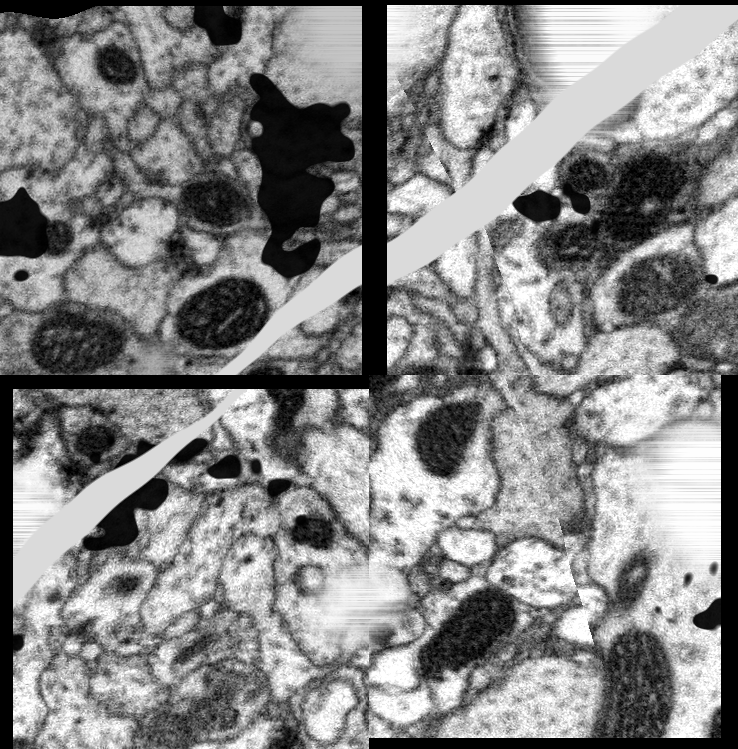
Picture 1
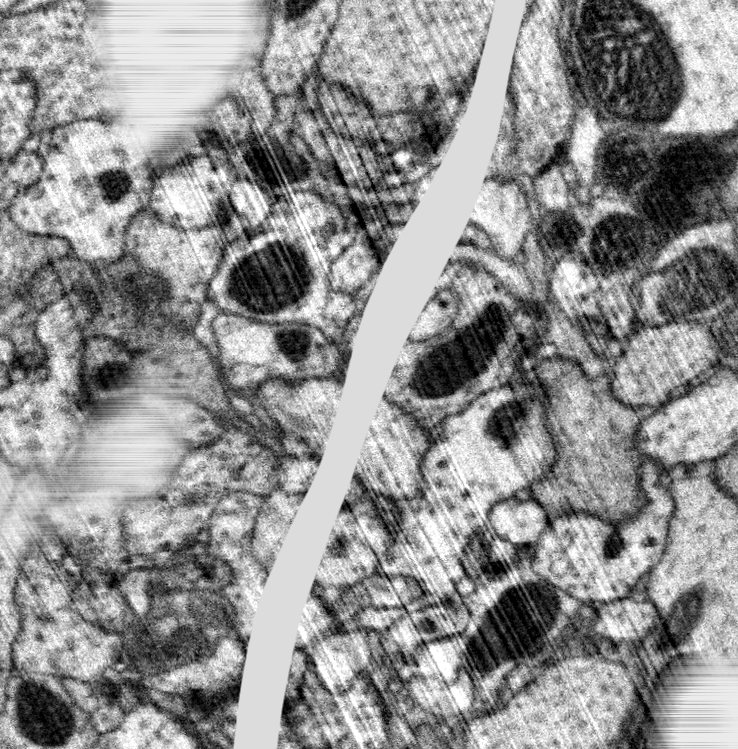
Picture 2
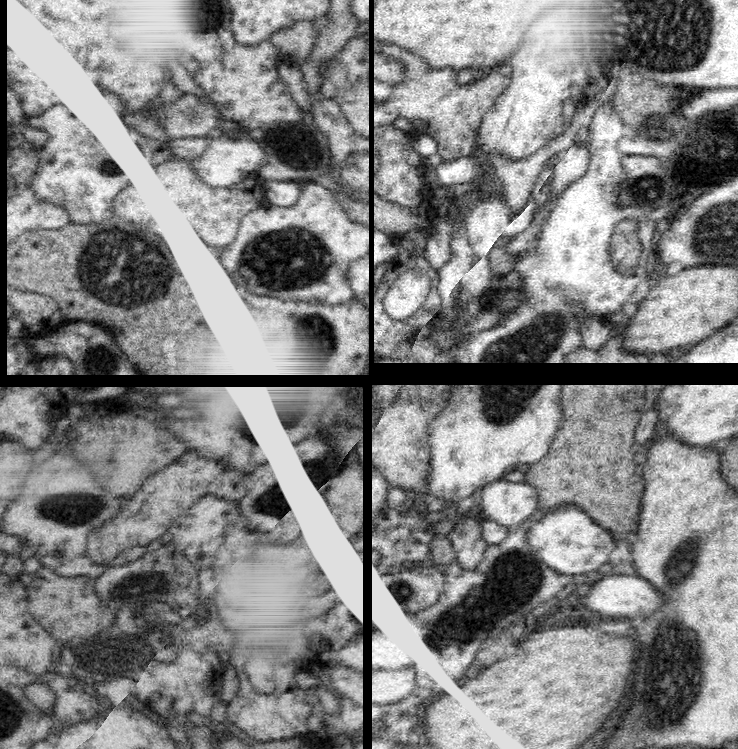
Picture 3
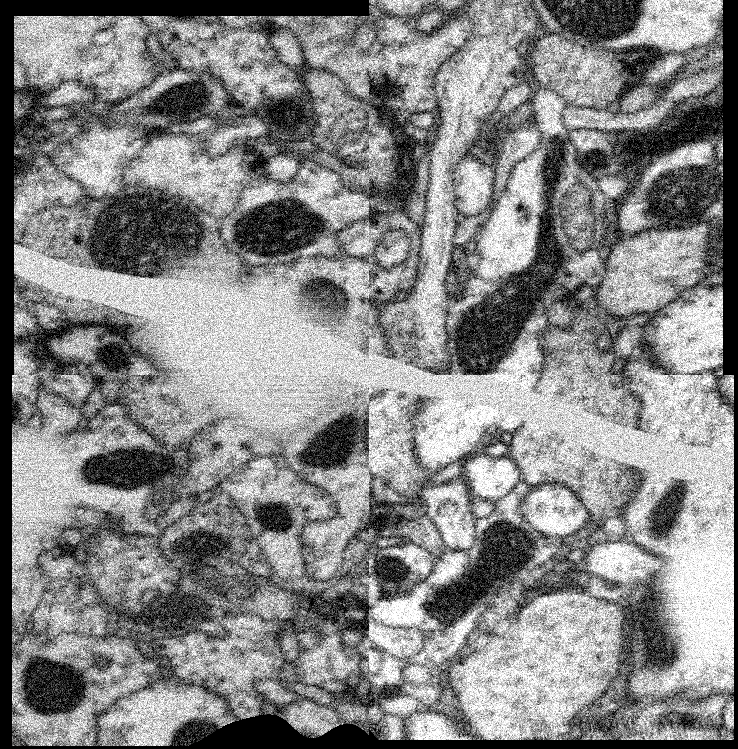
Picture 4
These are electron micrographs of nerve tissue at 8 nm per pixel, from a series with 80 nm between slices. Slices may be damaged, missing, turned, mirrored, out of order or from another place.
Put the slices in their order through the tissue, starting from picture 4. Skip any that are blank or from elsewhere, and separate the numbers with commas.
4, 3, 1, 2

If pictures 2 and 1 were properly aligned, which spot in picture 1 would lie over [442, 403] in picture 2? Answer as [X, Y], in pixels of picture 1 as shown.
[369, 412]

